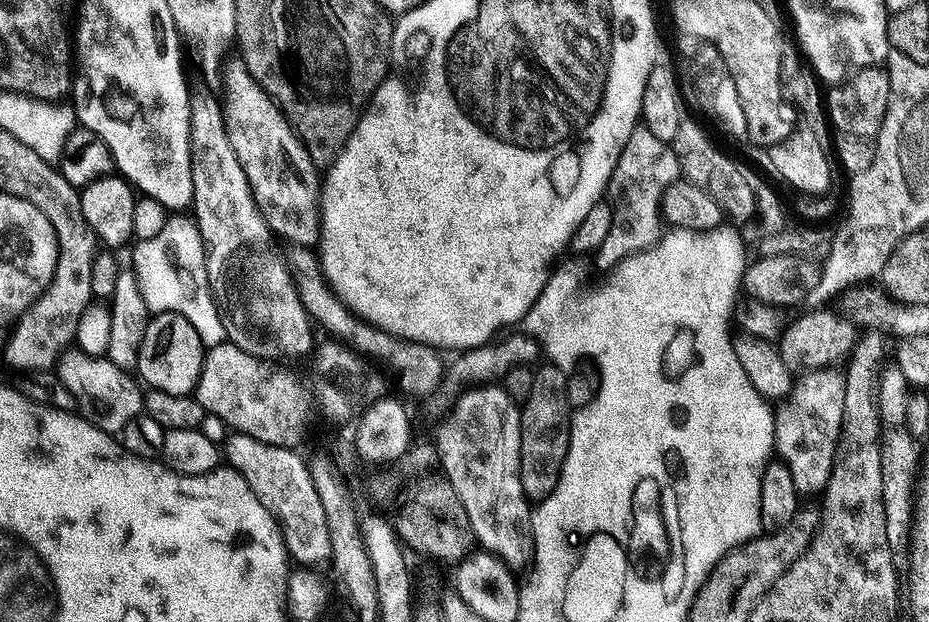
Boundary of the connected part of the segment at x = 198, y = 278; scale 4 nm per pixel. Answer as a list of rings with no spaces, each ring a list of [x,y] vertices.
[[[170,218],[155,238],[146,238],[135,246],[137,248],[132,252],[131,267],[146,298],[149,313],[182,314],[182,318],[186,318],[186,322],[198,330],[198,338],[204,343],[205,349],[225,343],[220,311],[216,308],[216,299],[208,285],[208,254],[204,251],[204,239],[195,223],[189,219]]]

